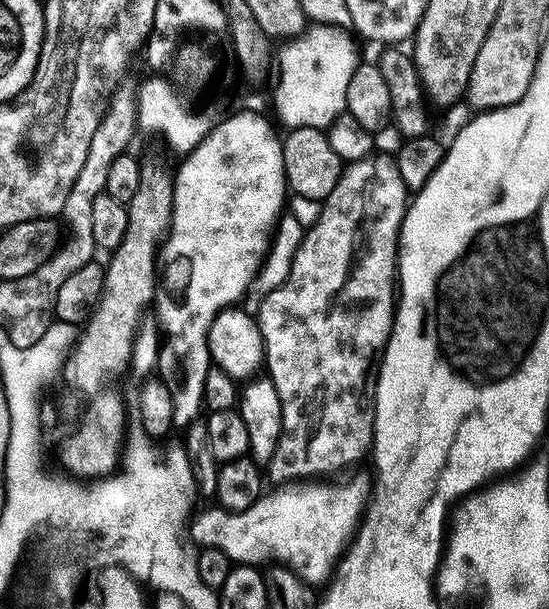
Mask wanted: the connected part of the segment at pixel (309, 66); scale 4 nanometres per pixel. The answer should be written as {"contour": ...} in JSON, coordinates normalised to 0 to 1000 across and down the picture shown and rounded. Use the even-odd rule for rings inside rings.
{"contour":[[[576,36],[556,44],[545,56],[536,57],[506,79],[506,125],[510,118],[510,141],[503,148],[503,184],[519,204],[519,212],[581,210],[596,212],[608,194],[628,182],[630,141],[638,141],[638,122],[645,122],[652,103],[648,72],[639,51],[608,38]]]}

